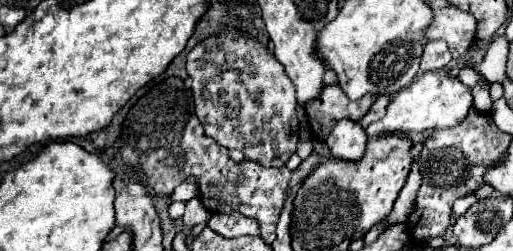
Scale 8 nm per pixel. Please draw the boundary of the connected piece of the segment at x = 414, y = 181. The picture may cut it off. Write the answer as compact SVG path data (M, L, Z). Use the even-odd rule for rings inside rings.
M414 162L404 188L402 188L398 200L395 201L392 212L386 218L387 225L405 222L408 219L414 209L414 198L416 198L416 192L420 188L420 184L422 184L420 166L418 166L418 162Z

